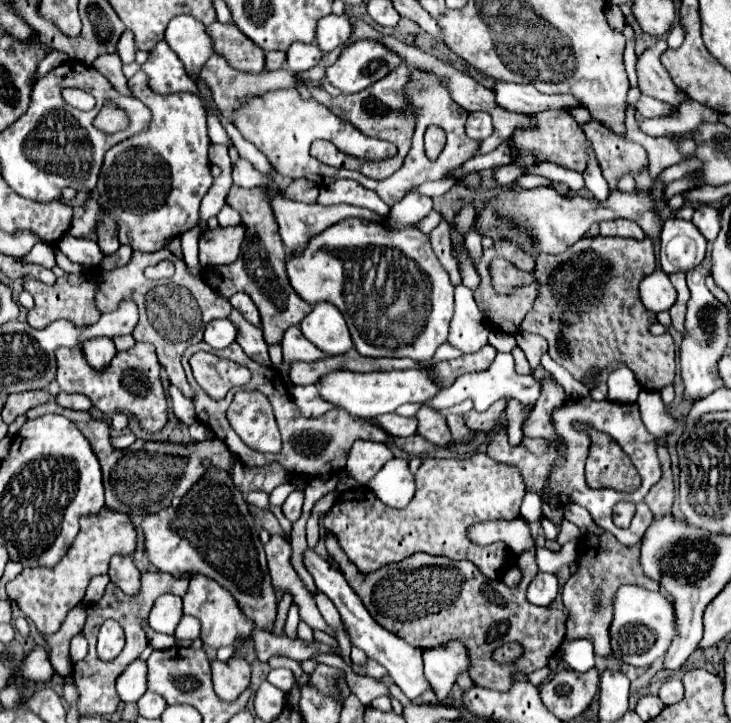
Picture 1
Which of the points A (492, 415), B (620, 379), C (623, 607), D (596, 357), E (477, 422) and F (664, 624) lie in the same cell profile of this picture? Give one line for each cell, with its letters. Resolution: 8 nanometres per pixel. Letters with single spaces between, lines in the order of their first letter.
A E
B
C F
D

